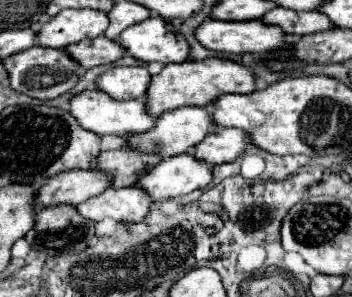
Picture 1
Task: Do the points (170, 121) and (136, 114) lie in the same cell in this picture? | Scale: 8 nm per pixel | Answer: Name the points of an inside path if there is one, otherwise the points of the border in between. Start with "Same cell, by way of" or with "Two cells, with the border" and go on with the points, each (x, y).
Two cells, with the border (126, 140), (131, 139), (132, 136), (144, 135), (144, 132), (152, 131), (152, 128), (156, 127), (156, 122), (158, 121), (159, 117)

